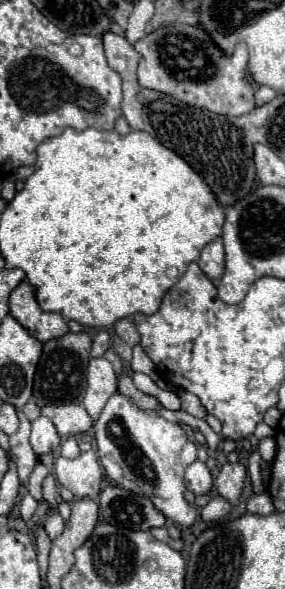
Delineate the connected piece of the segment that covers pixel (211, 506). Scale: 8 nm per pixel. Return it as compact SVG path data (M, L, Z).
M215 496L203 506L201 518L203 522L213 522L213 520L225 518L229 512L231 512L231 504L227 504L227 500L223 500L221 496Z

